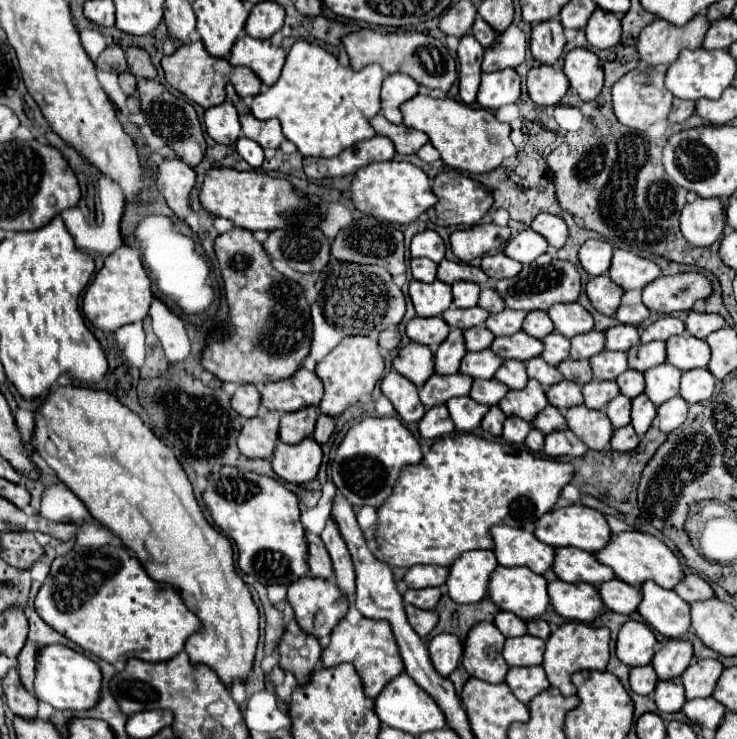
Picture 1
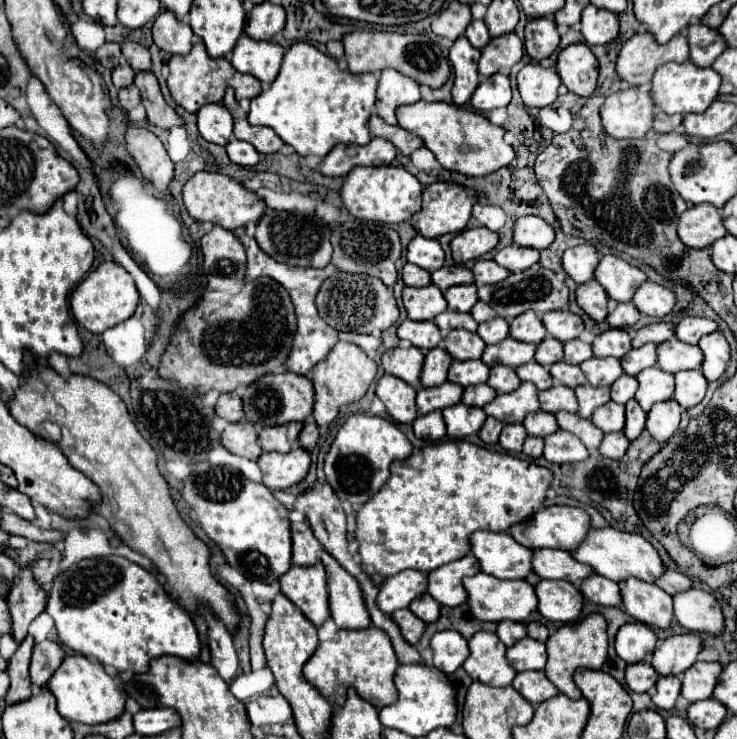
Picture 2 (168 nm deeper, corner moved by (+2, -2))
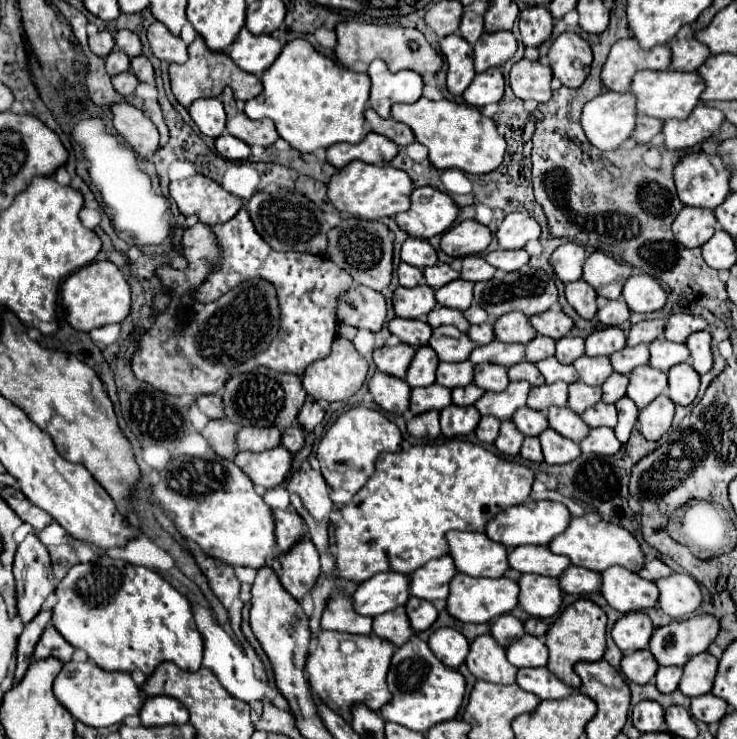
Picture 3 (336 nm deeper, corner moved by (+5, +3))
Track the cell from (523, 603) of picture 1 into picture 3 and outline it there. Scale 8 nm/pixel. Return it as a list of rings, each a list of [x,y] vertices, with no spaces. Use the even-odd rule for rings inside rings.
[[[457,573],[453,577],[453,583],[449,583],[447,611],[451,617],[463,623],[489,623],[495,617],[517,607],[517,597],[519,597],[519,585],[507,577],[479,579],[479,577],[469,577],[465,573]]]

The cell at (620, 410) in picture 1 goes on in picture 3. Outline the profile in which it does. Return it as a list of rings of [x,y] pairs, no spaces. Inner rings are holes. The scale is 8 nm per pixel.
[[[599,401],[597,405],[593,405],[591,409],[587,409],[581,419],[591,427],[615,427],[617,425],[617,411],[615,405],[607,405],[603,401]]]

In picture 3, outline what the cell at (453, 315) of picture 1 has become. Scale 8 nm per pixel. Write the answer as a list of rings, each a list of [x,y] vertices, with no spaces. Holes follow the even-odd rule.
[[[435,307],[431,313],[429,313],[429,319],[427,323],[431,327],[441,327],[441,325],[453,325],[461,331],[467,331],[469,329],[469,323],[467,319],[463,317],[461,311],[457,309],[449,309],[449,307]]]

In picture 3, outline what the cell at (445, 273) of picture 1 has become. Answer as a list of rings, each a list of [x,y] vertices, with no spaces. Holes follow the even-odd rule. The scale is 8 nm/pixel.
[[[437,261],[435,265],[423,269],[423,275],[425,275],[427,285],[429,285],[431,289],[435,289],[435,291],[441,289],[443,285],[447,285],[449,281],[459,279],[459,271],[453,271],[447,263],[441,263],[441,261]]]

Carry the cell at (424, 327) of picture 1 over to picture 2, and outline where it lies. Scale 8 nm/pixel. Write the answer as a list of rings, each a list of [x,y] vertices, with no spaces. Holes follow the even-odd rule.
[[[404,320],[398,326],[398,336],[410,340],[416,348],[420,350],[432,350],[440,344],[440,330],[434,322],[414,322],[414,320]]]

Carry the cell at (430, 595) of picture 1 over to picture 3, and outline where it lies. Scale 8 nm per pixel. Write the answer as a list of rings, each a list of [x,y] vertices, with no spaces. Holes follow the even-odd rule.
[[[413,597],[413,599],[407,601],[405,609],[407,609],[407,617],[411,621],[411,627],[415,631],[429,629],[433,625],[433,621],[437,619],[437,609],[429,601],[421,601],[421,599],[415,599]]]

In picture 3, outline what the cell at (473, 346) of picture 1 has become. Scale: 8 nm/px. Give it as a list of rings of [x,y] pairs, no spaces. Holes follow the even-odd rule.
[[[437,327],[429,339],[439,361],[467,361],[473,351],[473,341],[455,327]]]

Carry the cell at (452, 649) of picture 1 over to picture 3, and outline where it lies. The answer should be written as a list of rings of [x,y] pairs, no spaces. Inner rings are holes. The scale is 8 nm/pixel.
[[[441,627],[429,637],[429,649],[447,667],[457,669],[469,653],[469,641],[457,629]]]

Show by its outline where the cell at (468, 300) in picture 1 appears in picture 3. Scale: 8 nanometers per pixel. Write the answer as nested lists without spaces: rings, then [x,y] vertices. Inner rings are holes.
[[[455,279],[435,291],[435,299],[443,307],[465,311],[473,301],[473,283],[465,279]]]

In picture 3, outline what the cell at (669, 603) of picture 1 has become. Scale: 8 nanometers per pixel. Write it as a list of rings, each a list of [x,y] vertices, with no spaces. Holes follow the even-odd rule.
[[[609,567],[601,571],[601,595],[613,609],[631,613],[655,607],[659,591],[653,581],[641,579],[633,571],[623,567]]]

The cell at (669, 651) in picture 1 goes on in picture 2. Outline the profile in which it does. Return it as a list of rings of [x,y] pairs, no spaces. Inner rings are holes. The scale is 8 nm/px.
[[[694,634],[670,636],[654,650],[652,666],[660,676],[678,676],[696,662],[700,648],[700,638]]]

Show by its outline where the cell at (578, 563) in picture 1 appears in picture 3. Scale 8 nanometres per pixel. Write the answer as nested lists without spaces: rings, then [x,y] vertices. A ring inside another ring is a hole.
[[[521,545],[509,549],[509,567],[519,573],[537,573],[547,577],[559,577],[571,561],[563,555],[555,555],[549,547],[541,545]]]

